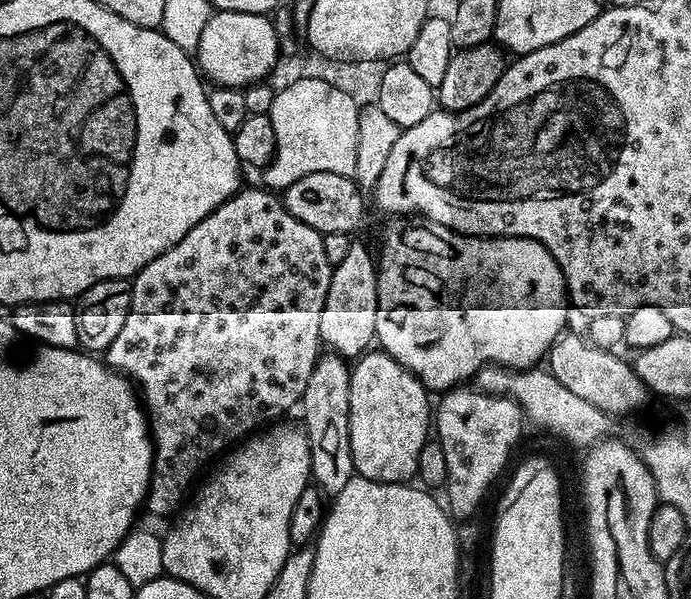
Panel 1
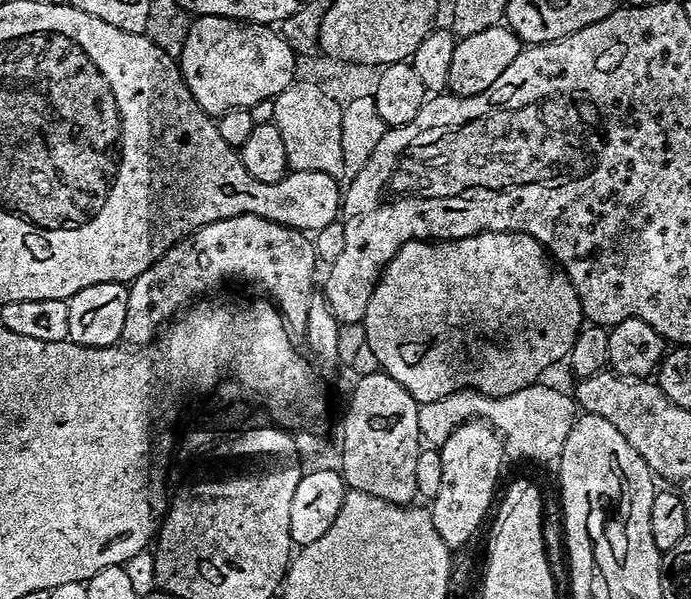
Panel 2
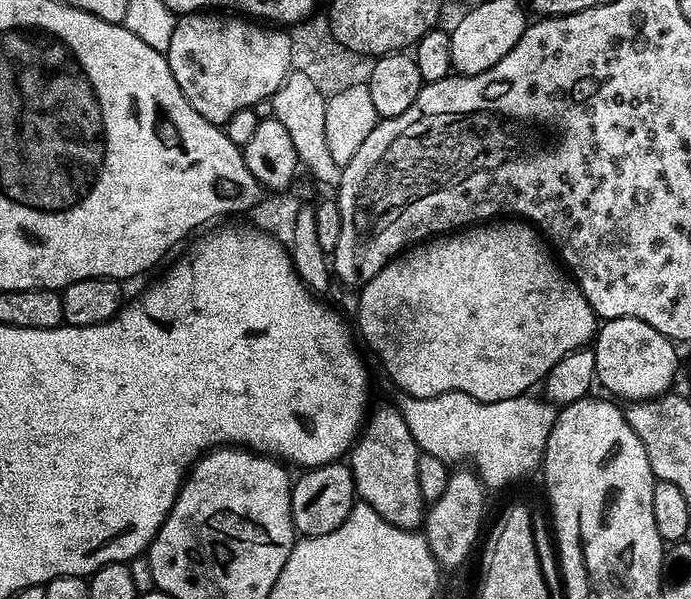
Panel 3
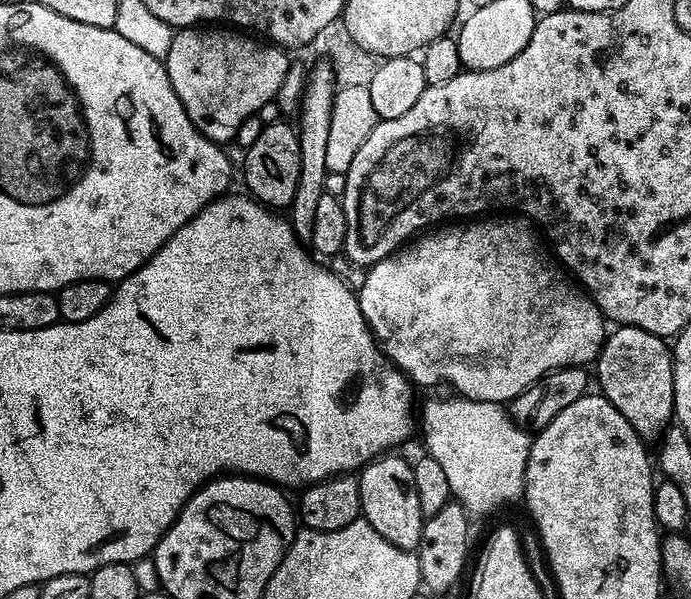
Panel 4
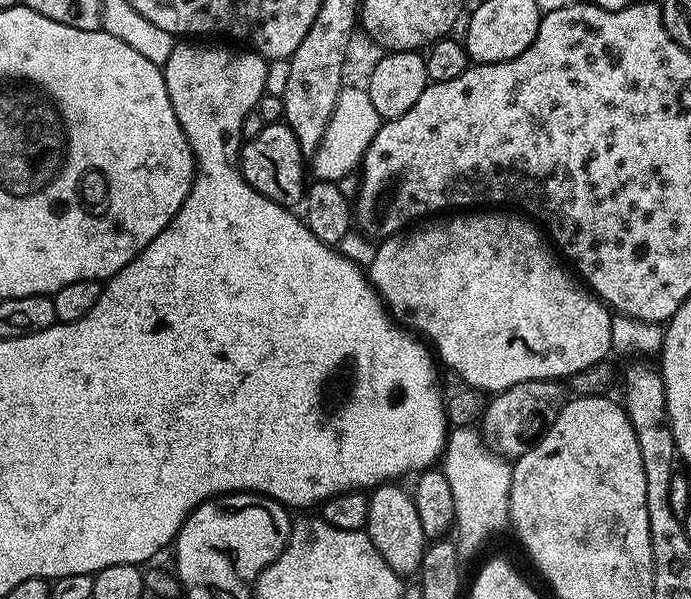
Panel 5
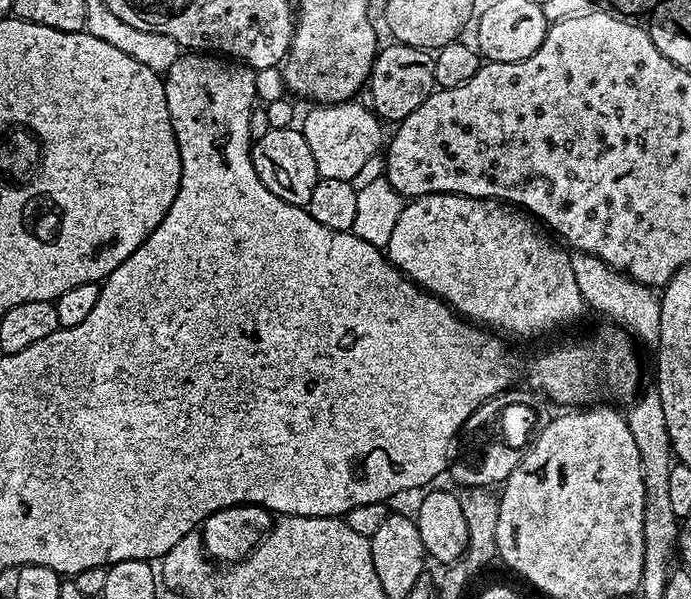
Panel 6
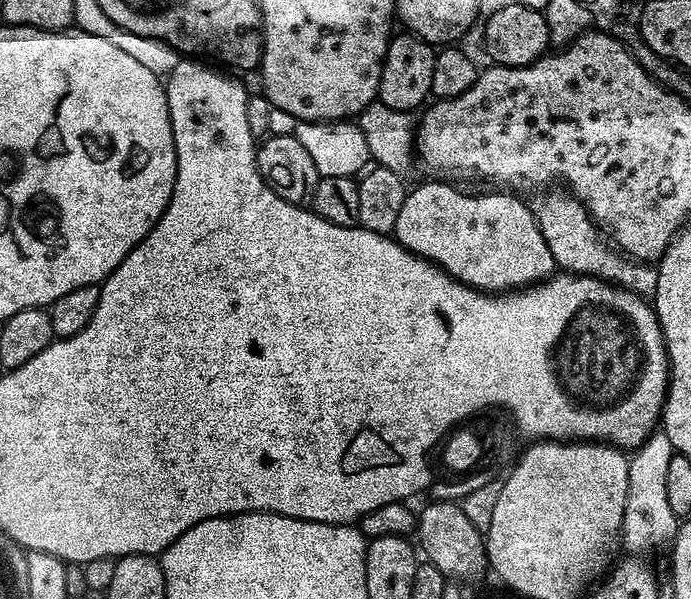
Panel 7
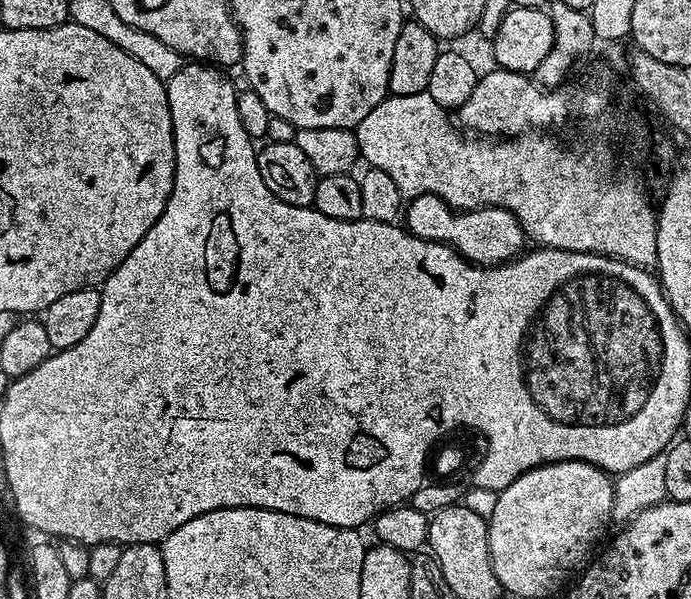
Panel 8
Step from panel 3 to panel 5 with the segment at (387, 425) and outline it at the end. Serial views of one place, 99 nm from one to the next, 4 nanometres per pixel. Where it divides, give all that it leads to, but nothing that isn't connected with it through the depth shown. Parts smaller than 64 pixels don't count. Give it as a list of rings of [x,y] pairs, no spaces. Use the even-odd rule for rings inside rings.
[[[385,482],[380,487],[371,489],[366,531],[374,542],[378,554],[386,558],[390,570],[397,572],[401,578],[408,578],[411,572],[413,575],[420,571],[426,537],[411,495],[407,491],[403,492],[400,486],[396,482]]]

